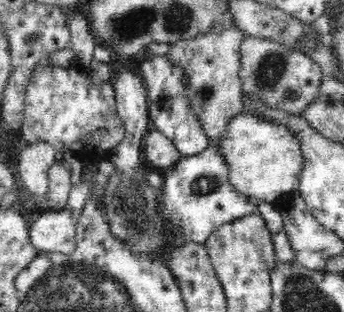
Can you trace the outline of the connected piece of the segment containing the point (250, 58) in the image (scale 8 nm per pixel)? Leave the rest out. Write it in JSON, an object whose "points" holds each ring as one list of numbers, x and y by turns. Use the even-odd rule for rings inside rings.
{"points":[[246,37,240,47,241,66,239,77,242,92,249,96,249,100,261,100,269,108,279,108,290,114,300,114,308,105,311,105,319,95,319,88,323,77,320,65,311,58,284,44,264,37]]}

